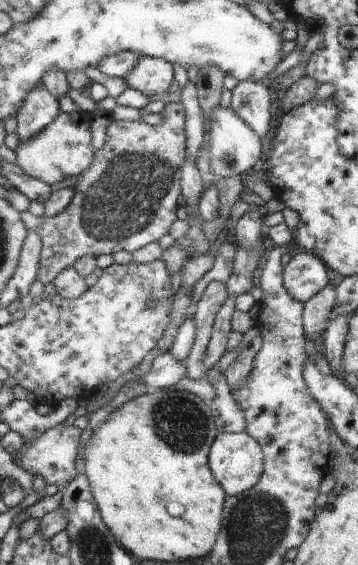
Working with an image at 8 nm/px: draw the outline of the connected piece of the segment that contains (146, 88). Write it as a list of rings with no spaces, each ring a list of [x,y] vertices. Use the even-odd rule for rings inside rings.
[[[154,56],[139,57],[139,62],[125,77],[128,88],[140,91],[147,97],[166,93],[174,81],[174,65],[164,58]]]

